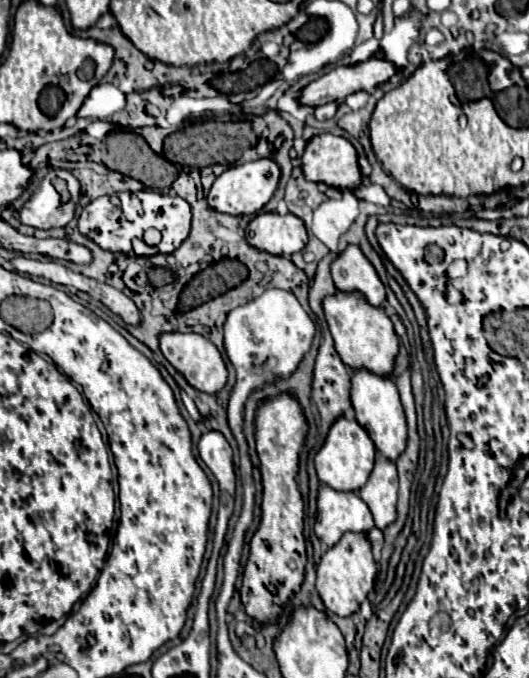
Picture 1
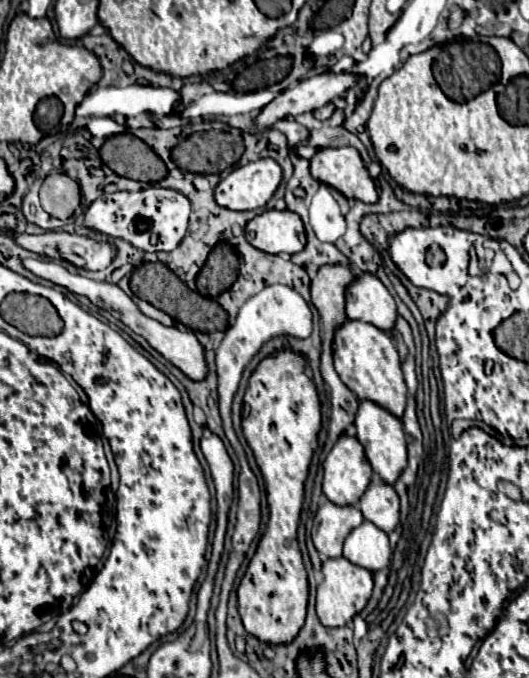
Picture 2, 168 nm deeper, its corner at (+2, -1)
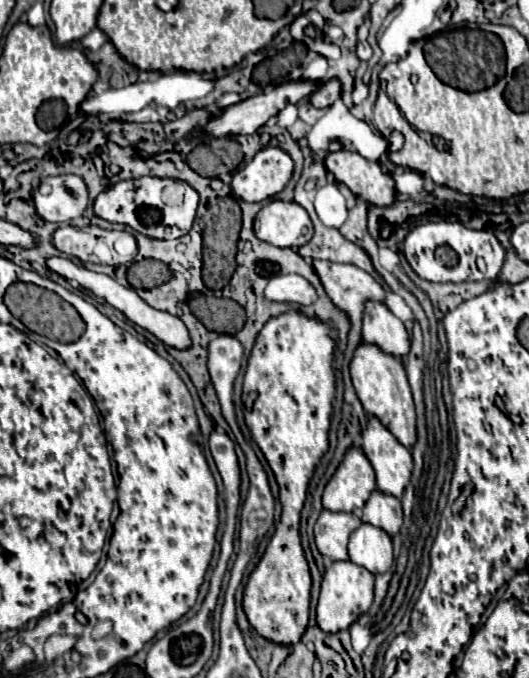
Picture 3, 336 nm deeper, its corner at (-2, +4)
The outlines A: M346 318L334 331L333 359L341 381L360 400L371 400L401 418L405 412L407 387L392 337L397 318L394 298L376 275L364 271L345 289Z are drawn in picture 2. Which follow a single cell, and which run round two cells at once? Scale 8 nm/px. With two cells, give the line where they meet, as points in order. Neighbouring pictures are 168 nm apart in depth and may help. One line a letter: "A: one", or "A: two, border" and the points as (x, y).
A: two, border (346, 318), (367, 320), (391, 333)

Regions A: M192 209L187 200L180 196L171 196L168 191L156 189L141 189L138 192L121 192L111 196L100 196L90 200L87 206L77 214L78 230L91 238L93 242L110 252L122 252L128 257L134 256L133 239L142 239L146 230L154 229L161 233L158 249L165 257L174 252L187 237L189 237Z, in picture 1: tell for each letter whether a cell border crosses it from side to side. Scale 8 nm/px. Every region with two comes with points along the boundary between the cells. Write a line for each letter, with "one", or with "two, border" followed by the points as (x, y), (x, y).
A: one

